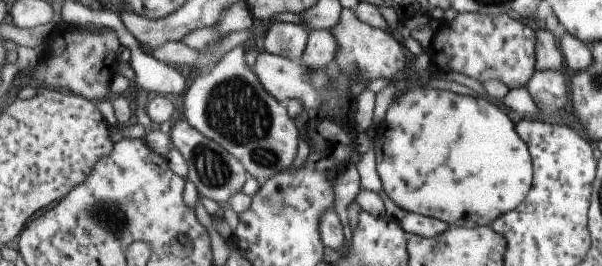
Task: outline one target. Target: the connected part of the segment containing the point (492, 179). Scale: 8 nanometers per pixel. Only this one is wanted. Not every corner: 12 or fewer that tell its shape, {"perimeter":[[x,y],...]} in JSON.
{"perimeter":[[407,89],[374,138],[407,213],[490,226],[533,181],[505,108]]}

